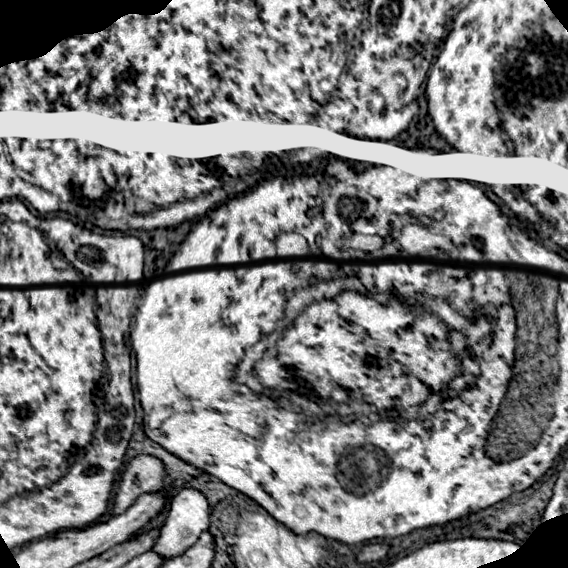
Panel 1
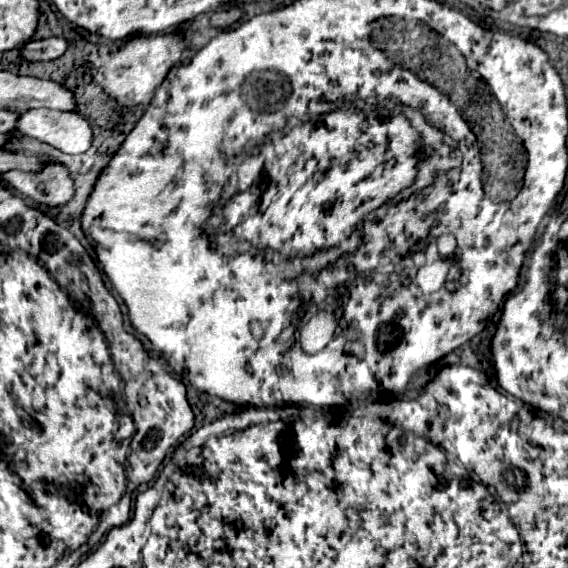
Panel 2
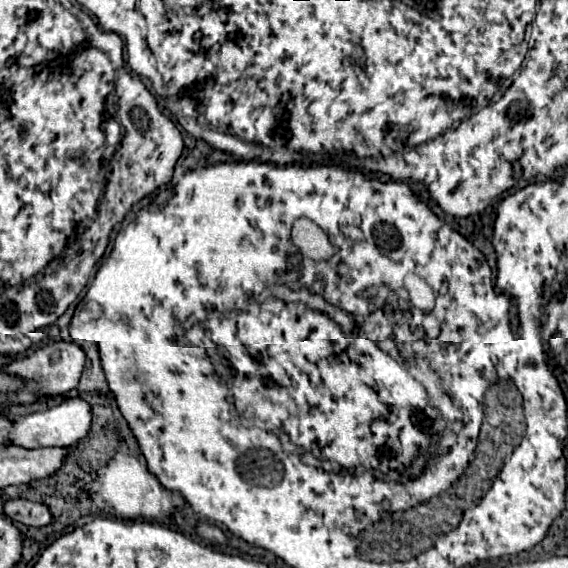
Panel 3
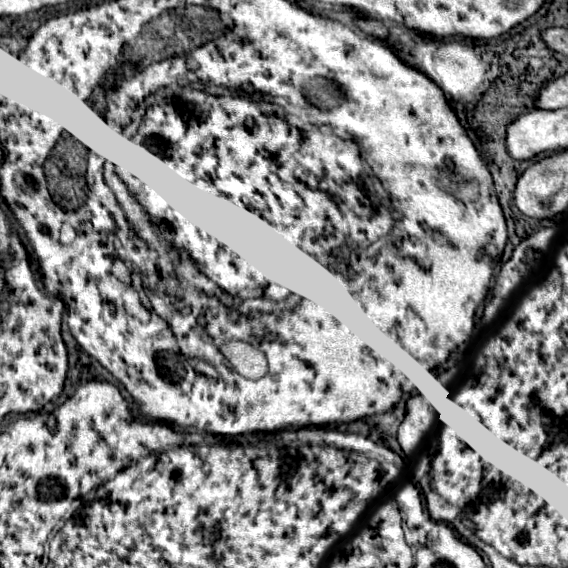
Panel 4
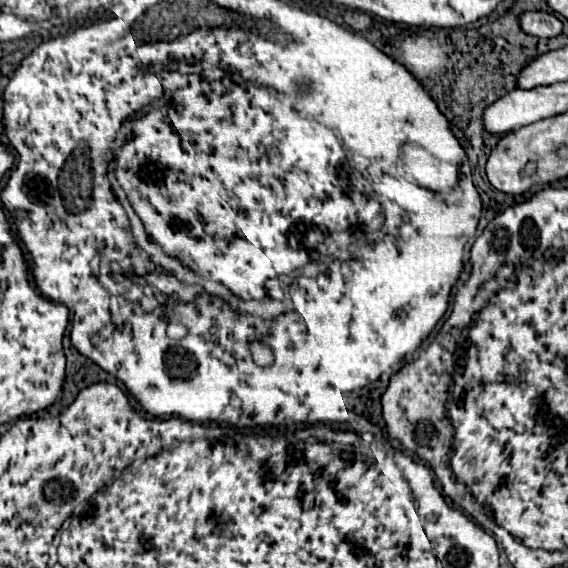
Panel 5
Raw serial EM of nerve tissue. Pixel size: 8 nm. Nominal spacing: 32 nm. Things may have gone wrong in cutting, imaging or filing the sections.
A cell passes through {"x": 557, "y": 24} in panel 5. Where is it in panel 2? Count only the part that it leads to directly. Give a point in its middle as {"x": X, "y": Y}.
{"x": 46, "y": 50}

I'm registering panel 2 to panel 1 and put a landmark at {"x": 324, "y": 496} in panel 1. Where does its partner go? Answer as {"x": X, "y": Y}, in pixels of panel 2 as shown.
{"x": 218, "y": 88}

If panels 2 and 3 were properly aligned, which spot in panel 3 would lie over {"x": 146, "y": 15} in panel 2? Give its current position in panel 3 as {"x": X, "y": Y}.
{"x": 134, "y": 541}

